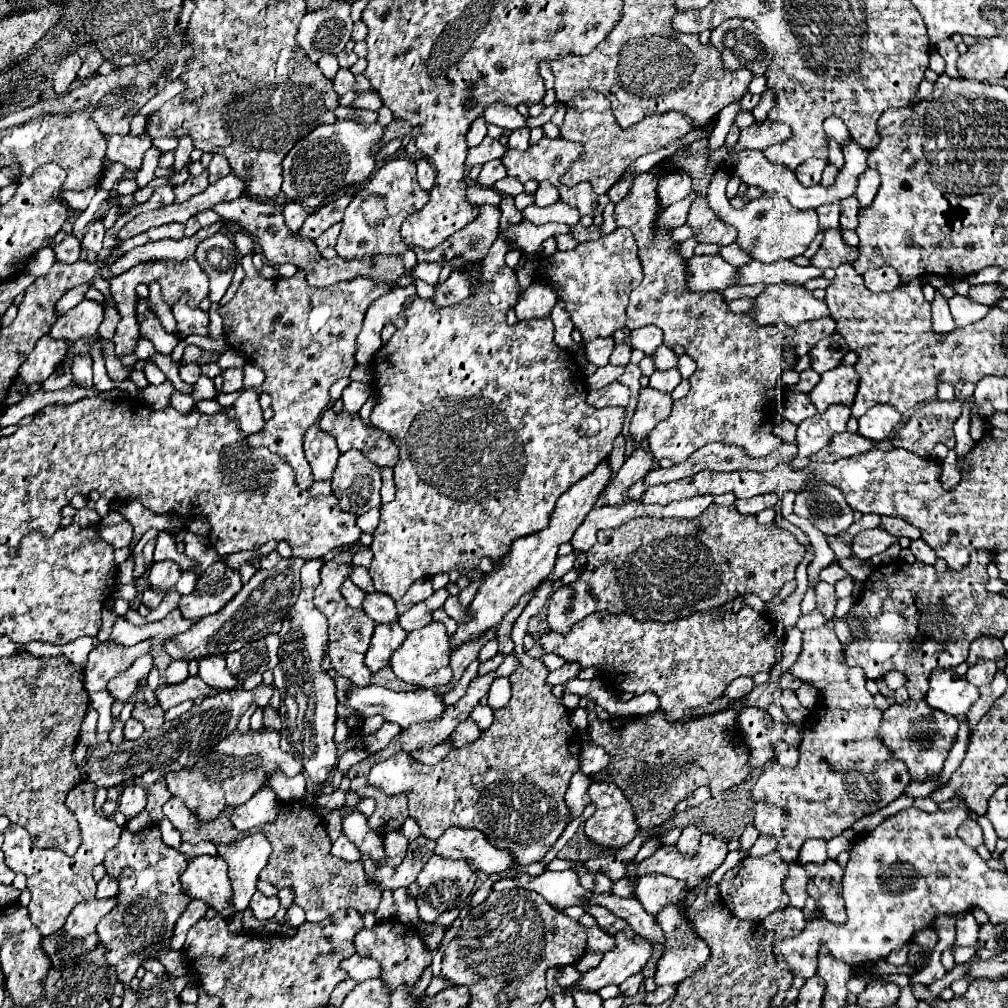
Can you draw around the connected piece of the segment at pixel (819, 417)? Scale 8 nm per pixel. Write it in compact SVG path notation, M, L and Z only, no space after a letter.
M833 404L823 414L815 414L813 418L803 420L797 426L799 454L791 462L791 466L793 468L805 468L811 462L809 456L813 452L819 452L823 446L827 446L833 434L845 430L849 416L851 416L851 410L847 406Z

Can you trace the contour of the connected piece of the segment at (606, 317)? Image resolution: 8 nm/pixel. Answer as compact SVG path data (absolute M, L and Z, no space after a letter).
M617 228L599 240L579 244L571 252L557 252L551 258L539 258L537 278L549 282L551 286L553 282L563 286L559 296L565 300L565 308L571 312L571 320L581 332L583 342L589 342L597 336L611 336L615 330L625 328L629 294L643 280L633 232L627 228Z

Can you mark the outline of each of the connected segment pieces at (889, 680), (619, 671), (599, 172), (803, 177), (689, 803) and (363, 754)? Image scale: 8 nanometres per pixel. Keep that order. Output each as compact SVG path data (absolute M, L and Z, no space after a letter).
M889 672L883 680L885 680L885 684L887 684L891 690L897 690L897 688L905 686L907 676L905 676L905 674L901 674L901 672Z
M743 606L739 612L713 608L705 612L695 612L691 616L673 620L673 622L657 622L657 620L637 620L629 614L609 614L597 612L573 624L567 634L545 632L539 634L539 644L547 654L557 654L565 662L579 662L581 668L599 668L599 672L609 679L609 674L617 674L615 686L619 692L631 692L641 696L645 692L657 694L661 702L661 710L665 712L667 722L681 722L691 716L695 708L711 704L715 698L723 696L723 690L739 676L755 676L757 672L767 672L777 662L777 650L780 638L775 628L759 612L751 606Z
M591 88L581 90L567 102L567 114L561 124L559 136L563 140L581 144L583 152L577 158L577 162L573 162L569 170L561 176L561 184L571 188L587 180L591 182L597 194L605 194L623 176L623 172L635 158L639 158L641 154L657 152L659 148L669 146L671 142L683 138L693 130L701 130L701 126L695 126L693 120L683 112L665 112L665 114L649 116L641 120L641 124L635 124L629 130L621 130L611 112L611 102L597 90Z
M811 158L811 160L807 160L805 164L801 164L801 168L795 170L795 176L797 176L797 180L799 180L803 186L815 186L815 184L819 184L819 180L821 180L821 172L823 172L825 164L827 164L827 160Z
M697 788L687 800L683 800L681 804L677 804L677 808L675 808L675 812L683 812L683 810L687 810L687 808L693 808L693 806L699 806L701 802L705 802L707 798L711 798L711 792L707 790L707 788Z
M363 748L363 750L347 750L347 752L339 758L339 770L345 774L353 764L365 760L369 754L371 754L371 752L369 752L367 748Z

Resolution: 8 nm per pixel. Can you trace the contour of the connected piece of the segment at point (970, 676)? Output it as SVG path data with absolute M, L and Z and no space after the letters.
M989 660L989 662L981 662L981 664L975 664L975 666L971 666L969 670L967 670L967 680L973 684L973 686L985 686L985 684L989 684L991 680L993 680L993 676L995 676L995 672L997 672L997 666Z

